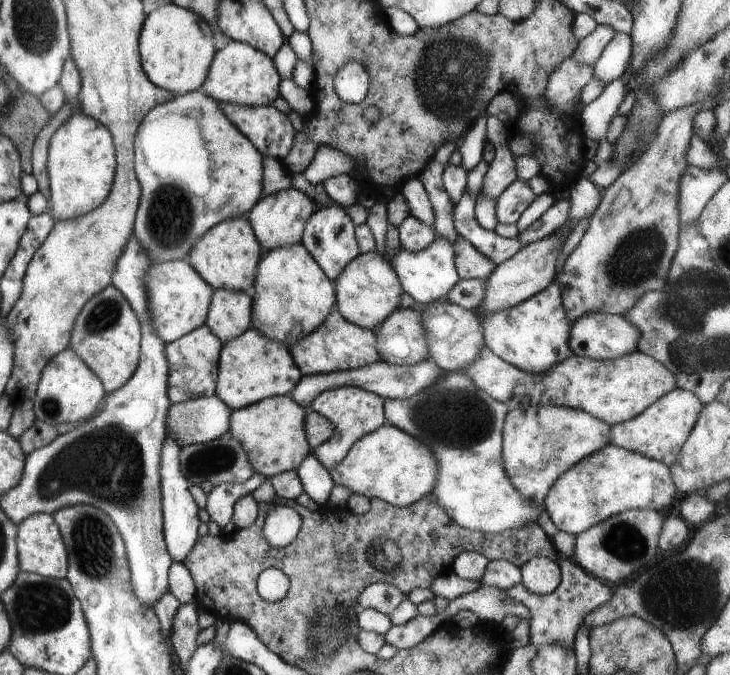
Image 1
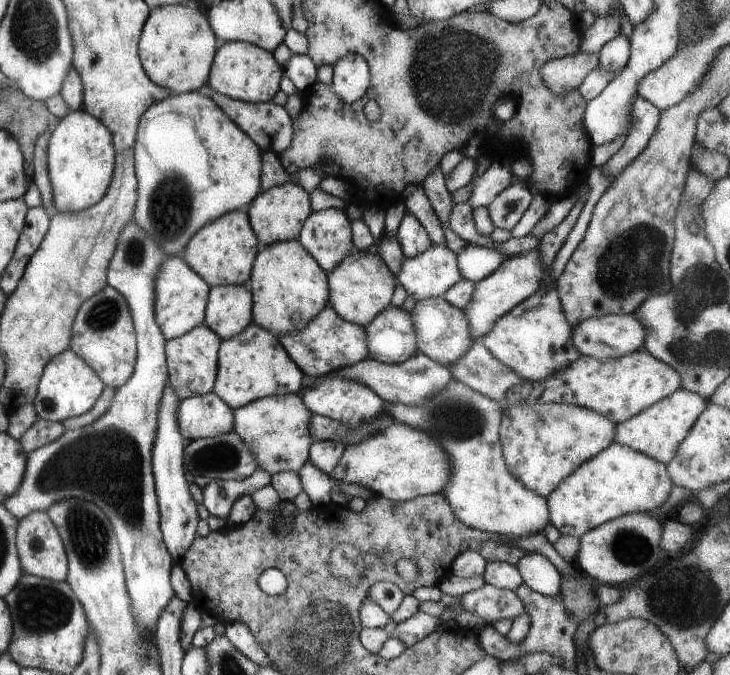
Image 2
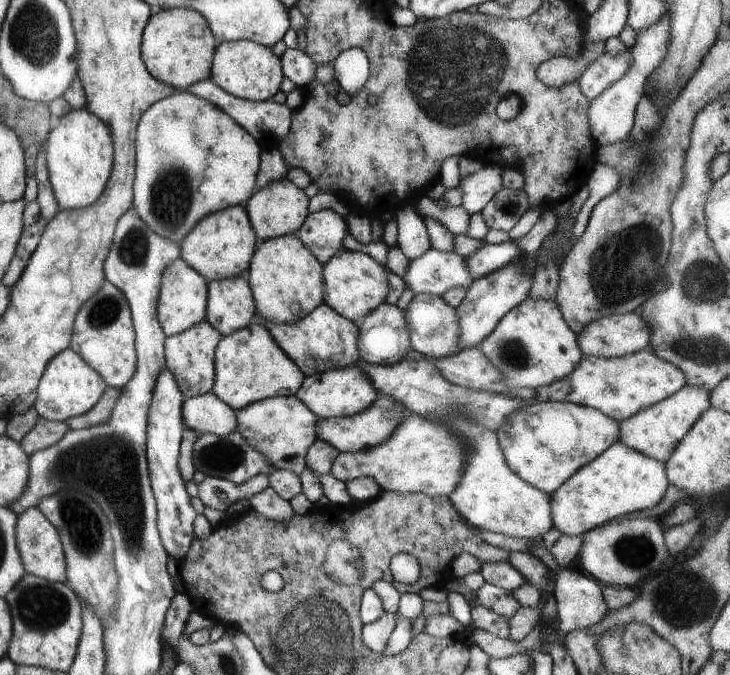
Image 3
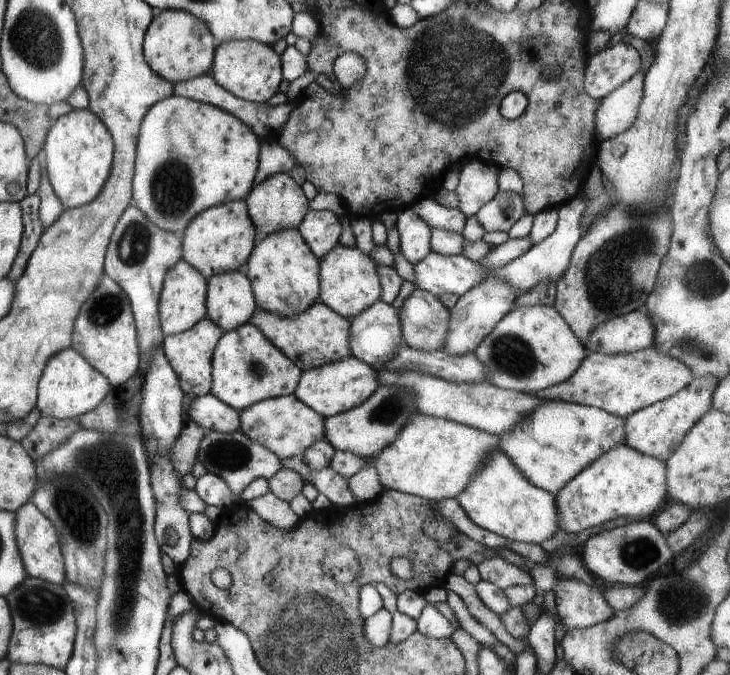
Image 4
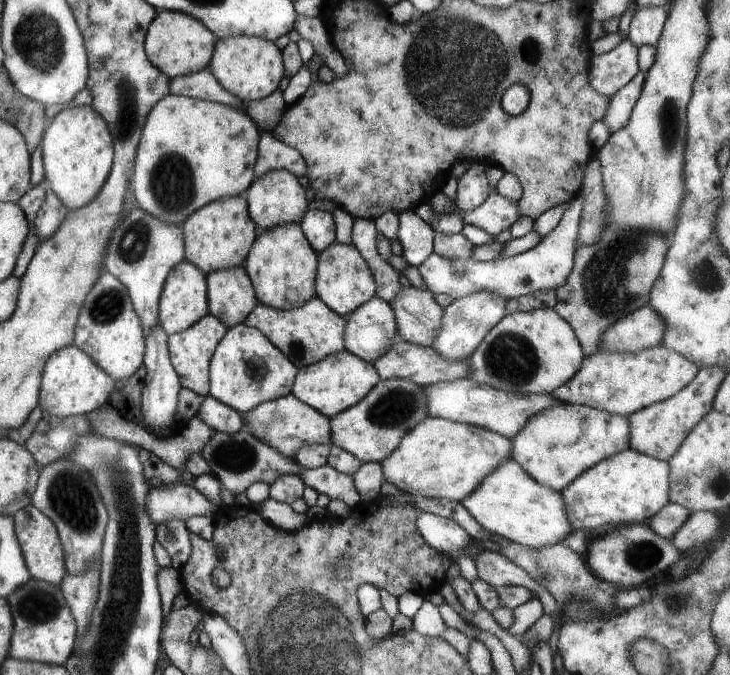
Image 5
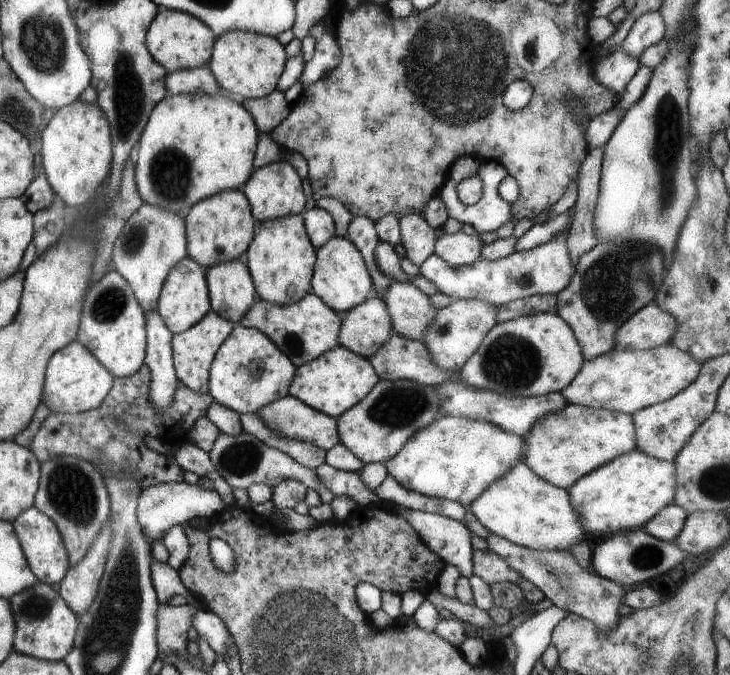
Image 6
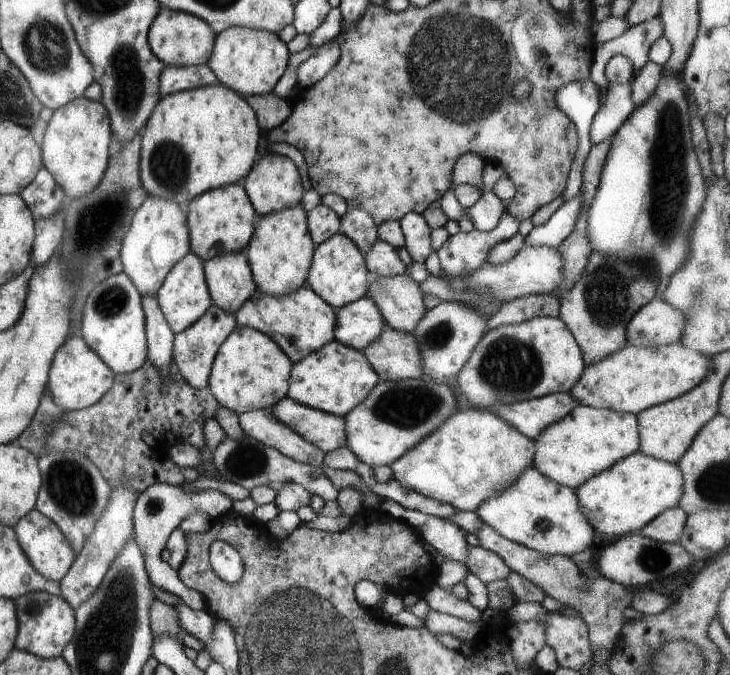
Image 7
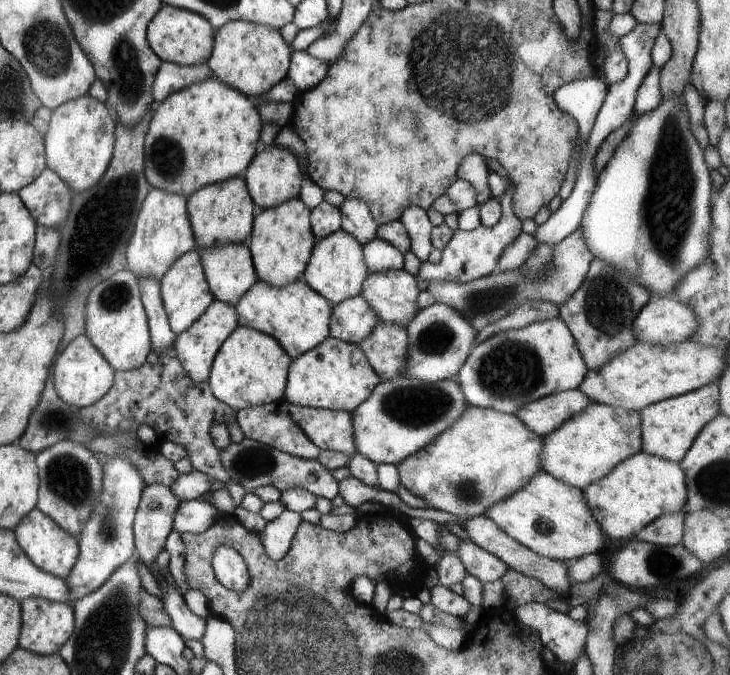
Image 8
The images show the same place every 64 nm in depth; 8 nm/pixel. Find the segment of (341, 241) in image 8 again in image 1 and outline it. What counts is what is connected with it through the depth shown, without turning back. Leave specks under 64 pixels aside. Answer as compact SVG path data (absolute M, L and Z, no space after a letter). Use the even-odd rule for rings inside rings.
M375 250L360 253L342 268L333 280L334 308L350 324L371 331L396 310L400 298L401 286L390 266L390 262Z

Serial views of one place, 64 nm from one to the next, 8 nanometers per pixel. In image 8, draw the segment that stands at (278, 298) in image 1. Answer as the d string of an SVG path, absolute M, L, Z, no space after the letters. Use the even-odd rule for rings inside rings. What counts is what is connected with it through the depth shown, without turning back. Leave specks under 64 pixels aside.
M299 197L268 209L256 210L247 240L256 280L281 288L302 276L317 240L311 230L309 214L310 210Z

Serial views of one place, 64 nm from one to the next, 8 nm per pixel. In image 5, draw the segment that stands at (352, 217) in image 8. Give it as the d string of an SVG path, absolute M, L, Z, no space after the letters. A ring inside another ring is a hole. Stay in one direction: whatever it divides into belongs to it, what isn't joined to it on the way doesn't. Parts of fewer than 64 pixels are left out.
M365 218L353 219L351 243L365 259L365 264L369 266L369 270L373 274L377 290L375 295L390 303L399 289L399 273L377 254L375 242L377 242L377 231L374 221Z

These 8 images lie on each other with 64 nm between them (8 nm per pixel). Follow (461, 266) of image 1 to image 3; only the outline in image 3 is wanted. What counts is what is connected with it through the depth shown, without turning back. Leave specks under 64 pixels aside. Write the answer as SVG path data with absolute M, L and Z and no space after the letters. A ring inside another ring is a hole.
M511 239L505 242L490 245L485 242L478 252L473 252L471 256L465 256L463 262L467 264L467 270L471 274L473 281L481 278L491 271L495 271L505 264L509 264L511 260L516 260L523 255L523 250L517 248L517 244Z

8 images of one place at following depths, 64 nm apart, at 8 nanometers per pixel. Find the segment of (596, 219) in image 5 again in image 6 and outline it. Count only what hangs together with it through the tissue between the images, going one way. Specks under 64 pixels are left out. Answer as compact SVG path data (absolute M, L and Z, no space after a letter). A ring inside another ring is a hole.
M603 145L589 148L577 168L577 196L571 230L567 234L567 256L574 268L577 258L598 243L593 236L593 208L597 202Z

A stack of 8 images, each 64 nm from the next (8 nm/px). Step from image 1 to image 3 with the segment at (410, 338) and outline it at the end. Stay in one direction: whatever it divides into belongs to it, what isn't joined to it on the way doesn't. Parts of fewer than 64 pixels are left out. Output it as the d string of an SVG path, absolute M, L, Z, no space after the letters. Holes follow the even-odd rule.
M387 303L373 308L357 326L357 352L360 361L375 365L392 365L404 358L410 350L409 332L405 326L405 316L401 309Z

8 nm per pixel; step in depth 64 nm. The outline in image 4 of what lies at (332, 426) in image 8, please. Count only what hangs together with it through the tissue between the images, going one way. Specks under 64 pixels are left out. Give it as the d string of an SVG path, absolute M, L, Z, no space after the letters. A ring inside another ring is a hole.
M283 395L279 397L267 398L257 401L251 406L238 411L239 431L253 442L261 444L265 450L270 450L279 458L281 466L299 474L304 482L313 483L318 491L326 496L335 507L352 507L356 504L353 495L349 492L348 478L341 478L335 474L330 466L323 470L311 470L303 462L303 450L312 445L317 440L323 439L325 428L323 428L324 417L313 412L306 404L299 402L294 395Z

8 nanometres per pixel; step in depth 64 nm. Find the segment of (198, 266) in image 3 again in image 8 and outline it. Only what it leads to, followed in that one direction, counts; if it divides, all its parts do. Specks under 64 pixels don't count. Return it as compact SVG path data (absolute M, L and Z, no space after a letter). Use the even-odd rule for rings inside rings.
M237 176L195 190L193 194L186 197L186 209L193 242L198 251L225 246L225 244L247 243L257 206L251 200L245 181L241 176Z

